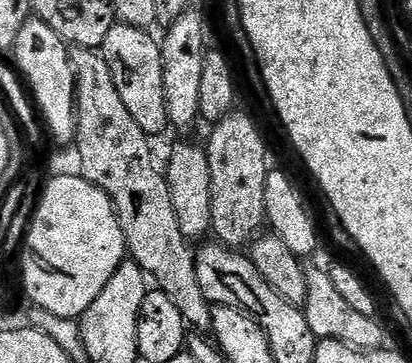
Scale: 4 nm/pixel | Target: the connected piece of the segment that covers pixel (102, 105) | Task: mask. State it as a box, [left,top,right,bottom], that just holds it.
[70,46,211,332]

